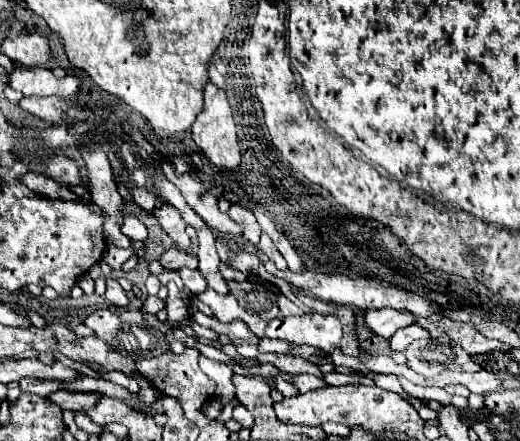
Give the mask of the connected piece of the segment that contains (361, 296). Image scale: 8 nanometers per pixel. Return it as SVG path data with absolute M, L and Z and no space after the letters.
M211 229L211 231L213 231L213 235L215 235L217 239L221 239L221 241L227 245L227 249L229 249L231 253L235 253L235 255L239 255L239 253L243 253L243 251L255 253L267 272L281 277L281 279L285 279L287 283L291 283L293 287L297 287L297 289L301 289L301 291L305 291L305 293L315 295L315 297L321 299L321 301L335 303L335 305L351 305L351 307L359 307L359 309L383 309L383 307L391 307L391 309L399 309L399 311L409 311L409 313L413 313L413 315L439 313L439 307L437 307L435 303L431 303L431 301L427 301L427 299L423 299L423 297L419 297L419 295L415 295L415 293L411 295L409 291L401 291L401 289L395 289L395 287L387 287L387 285L383 285L383 283L379 283L379 281L375 281L375 279L373 279L373 281L371 281L371 279L351 281L351 279L347 279L347 277L343 277L343 275L325 275L325 273L315 273L315 271L307 271L307 273L303 273L303 275L295 275L295 273L291 273L289 269L287 269L287 271L278 270L275 264L265 254L261 253L255 245L251 245L247 239L243 239L243 237L229 237L229 235L225 235L225 233L217 231L217 229Z

